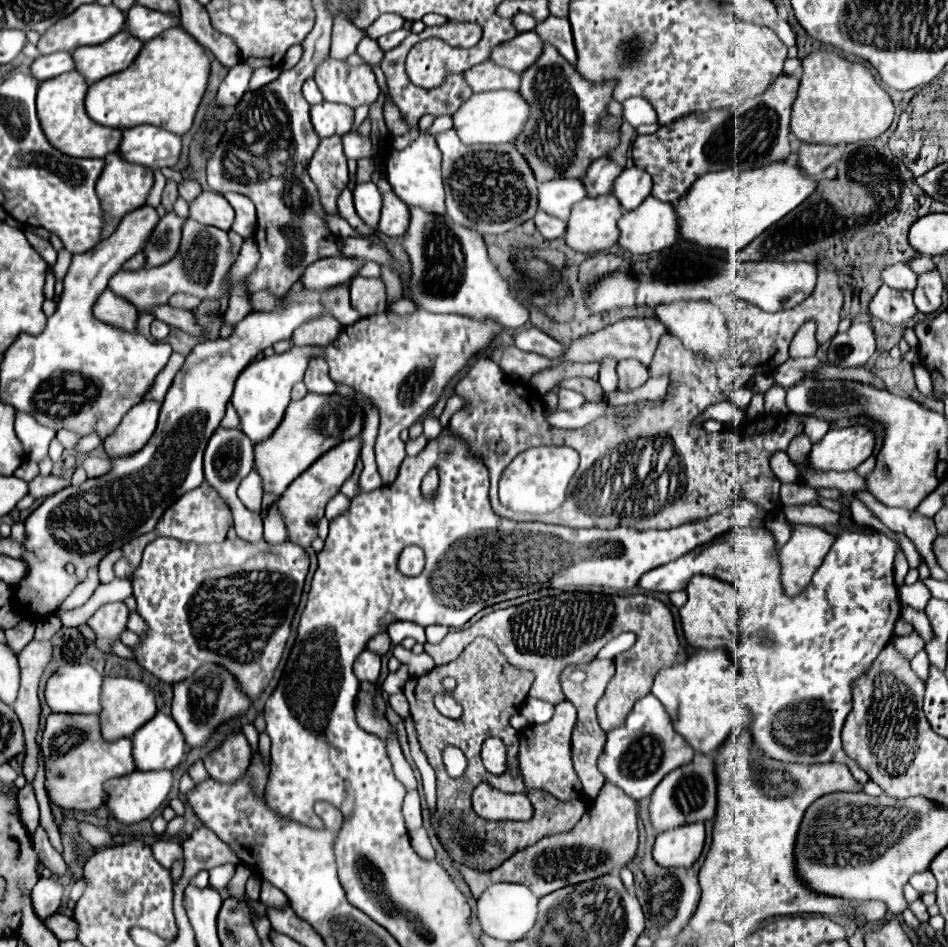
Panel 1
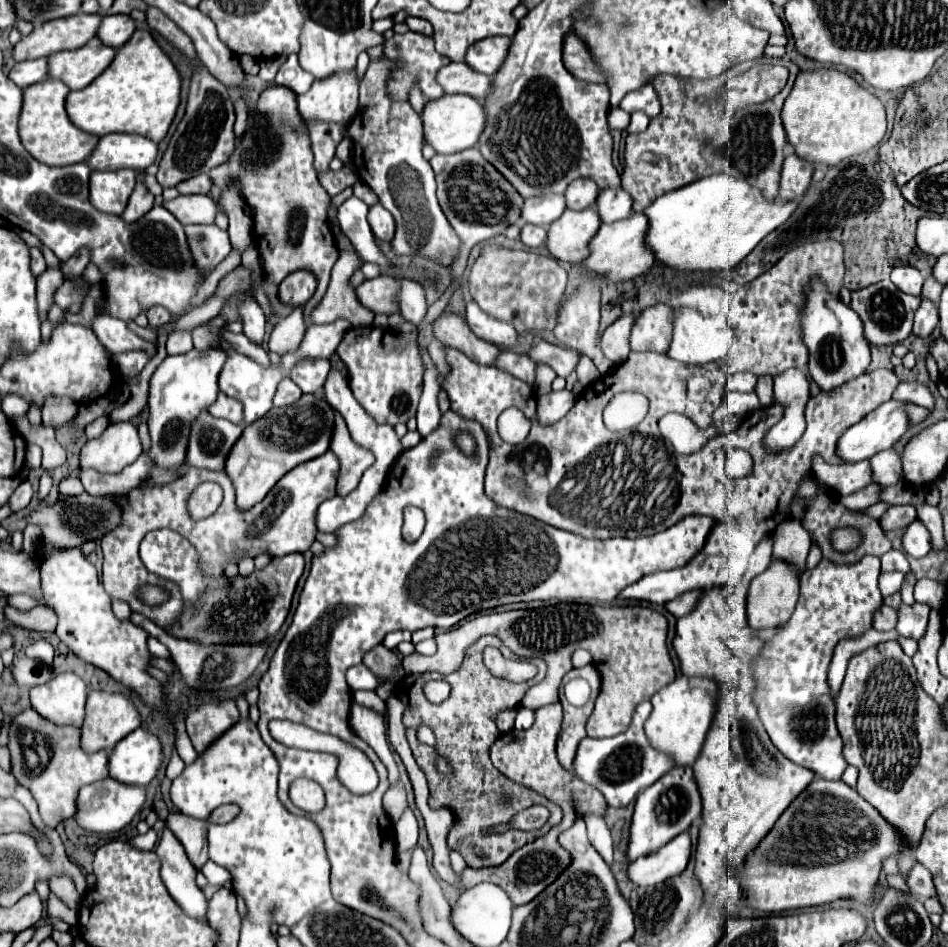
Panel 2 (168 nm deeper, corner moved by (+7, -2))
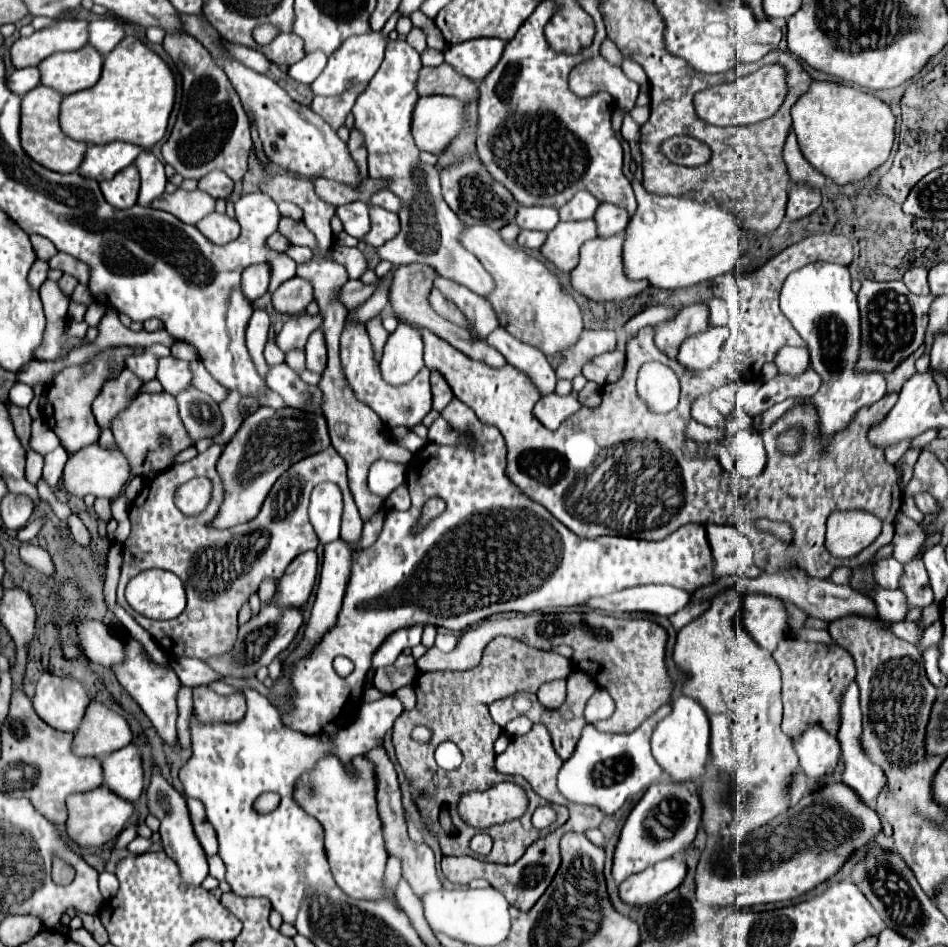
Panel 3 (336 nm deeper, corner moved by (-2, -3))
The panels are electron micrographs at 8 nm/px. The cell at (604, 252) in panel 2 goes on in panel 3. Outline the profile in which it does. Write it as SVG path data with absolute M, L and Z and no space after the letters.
M617 234L613 238L593 238L581 246L581 258L577 268L571 272L571 286L575 292L583 294L589 300L595 302L611 302L611 300L625 300L641 290L645 290L649 284L645 280L629 280L623 274L623 234Z

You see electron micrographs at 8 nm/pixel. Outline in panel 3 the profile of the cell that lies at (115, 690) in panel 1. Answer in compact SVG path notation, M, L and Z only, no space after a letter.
M91 702L87 714L75 732L75 754L103 758L119 748L125 748L131 742L131 730L123 716L115 710Z

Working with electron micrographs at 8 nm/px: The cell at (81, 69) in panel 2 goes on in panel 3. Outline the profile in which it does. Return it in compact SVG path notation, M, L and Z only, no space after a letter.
M83 46L75 52L57 52L43 62L39 62L41 84L67 96L97 84L103 68L103 56L91 48Z

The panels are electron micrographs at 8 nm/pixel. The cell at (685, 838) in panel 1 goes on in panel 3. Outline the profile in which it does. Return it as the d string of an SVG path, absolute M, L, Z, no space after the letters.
M673 856L649 866L647 870L629 876L619 886L619 896L625 904L643 906L675 890L685 878L687 866L683 856Z

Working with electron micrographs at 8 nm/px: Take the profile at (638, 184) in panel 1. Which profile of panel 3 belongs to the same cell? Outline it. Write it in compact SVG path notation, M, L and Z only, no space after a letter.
M601 204L595 212L595 224L599 238L611 238L627 228L629 214L613 204Z

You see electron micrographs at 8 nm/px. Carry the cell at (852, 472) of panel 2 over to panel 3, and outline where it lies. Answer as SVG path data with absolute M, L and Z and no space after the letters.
M907 438L907 440L901 440L901 442L897 442L897 444L893 444L893 446L889 446L887 450L885 450L885 456L887 456L887 460L891 462L891 464L895 464L907 450L909 450L909 444L911 444L911 438Z

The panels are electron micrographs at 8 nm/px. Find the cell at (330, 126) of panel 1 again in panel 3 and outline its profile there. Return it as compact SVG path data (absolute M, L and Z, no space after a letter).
M381 30L371 32L371 34L363 34L363 36L347 38L347 42L343 42L343 46L339 46L339 50L335 50L335 54L329 56L329 62L327 62L325 70L311 84L313 94L317 94L317 96L337 96L337 94L343 94L347 88L351 88L357 82L369 82L373 78L375 70L379 70L379 64L383 62L385 46L387 46L387 38L383 36Z

